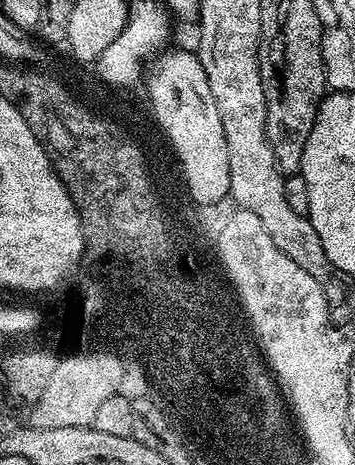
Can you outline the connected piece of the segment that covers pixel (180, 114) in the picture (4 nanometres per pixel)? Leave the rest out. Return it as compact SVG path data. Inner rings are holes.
M164 50L154 60L155 68L145 79L154 122L157 127L159 122L158 130L165 136L195 203L219 203L231 194L229 149L225 145L225 129L221 129L221 113L217 113L217 101L213 101L209 77L205 77L198 54L194 50L171 50Z

